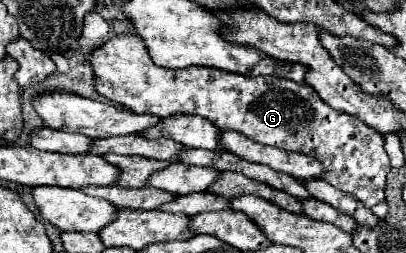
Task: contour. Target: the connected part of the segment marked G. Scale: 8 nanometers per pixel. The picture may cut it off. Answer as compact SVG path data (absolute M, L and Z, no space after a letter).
M123 34L107 40L103 46L95 48L85 56L95 74L95 90L111 102L127 106L135 114L153 114L157 118L167 118L173 114L197 114L213 122L219 130L235 130L253 138L255 142L277 146L281 150L297 152L297 148L309 148L309 154L325 166L323 180L331 186L353 194L363 202L363 206L373 208L375 204L385 200L387 172L389 172L389 156L383 148L383 136L377 130L369 130L357 118L337 112L329 104L325 104L317 92L307 84L297 84L293 80L277 78L277 76L239 76L233 72L223 72L217 68L201 68L191 66L185 70L167 70L155 66L149 58L145 44L137 34Z

